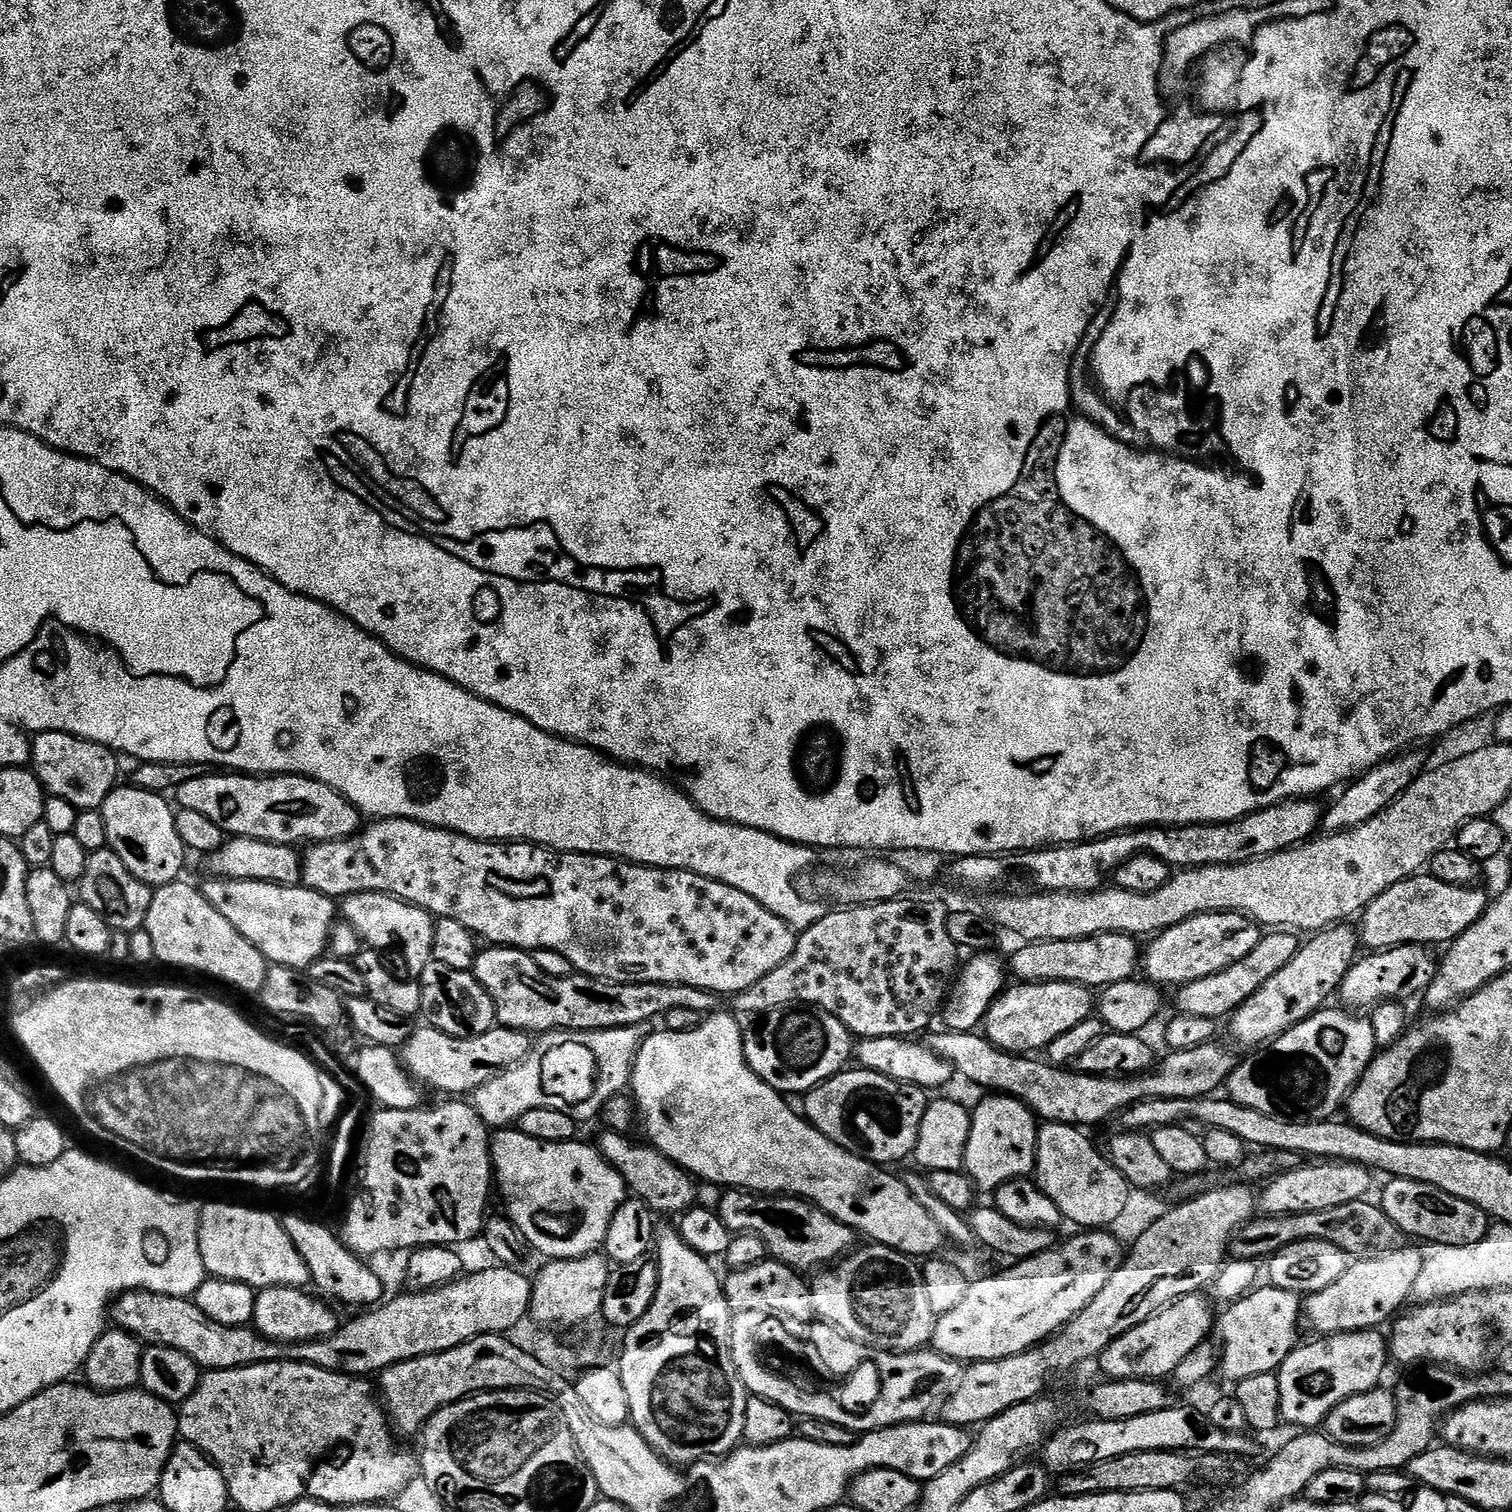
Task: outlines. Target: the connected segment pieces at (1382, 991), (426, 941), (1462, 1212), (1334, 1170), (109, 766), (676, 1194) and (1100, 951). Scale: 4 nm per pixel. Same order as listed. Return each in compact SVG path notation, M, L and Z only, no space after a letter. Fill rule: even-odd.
M1400 944L1397 948L1377 951L1368 957L1357 959L1340 983L1339 999L1344 999L1343 1007L1348 1010L1371 1010L1385 1002L1408 1002L1411 996L1419 997L1432 975L1436 973L1437 961L1427 947L1419 944Z
M359 892L343 897L342 916L350 926L354 926L354 930L358 930L361 941L369 949L397 948L404 955L413 977L419 978L422 970L426 970L426 966L432 963L436 920L431 912L385 892Z
M1392 1178L1387 1183L1382 1199L1383 1210L1390 1222L1404 1231L1405 1237L1417 1236L1420 1240L1429 1240L1432 1246L1474 1246L1486 1238L1490 1217L1478 1206L1462 1202L1462 1198L1454 1198L1454 1194L1446 1194L1446 1190L1438 1190L1422 1182Z
M1308 1162L1303 1166L1289 1168L1279 1173L1263 1185L1264 1193L1258 1196L1258 1208L1264 1216L1293 1216L1294 1214L1310 1214L1318 1210L1334 1210L1334 1206L1346 1206L1346 1202L1365 1199L1372 1188L1373 1173L1361 1164L1345 1164L1343 1162Z
M42 732L32 740L31 771L35 772L45 793L49 797L57 796L68 804L73 804L76 810L103 809L108 795L118 786L121 779L116 761L116 753L111 748L102 746L98 742L84 740L81 736L71 736L68 732Z
M611 1130L601 1131L598 1147L600 1153L618 1170L625 1185L630 1189L631 1195L637 1200L644 1200L653 1213L676 1212L683 1214L696 1204L696 1184L679 1164L666 1158L659 1150L653 1148L651 1143L639 1144L631 1140L631 1135Z
M1103 932L1097 936L1087 936L1077 940L1038 940L1025 943L1012 956L1012 972L1017 981L1026 984L1045 984L1046 982L1070 982L1081 984L1083 988L1103 990L1114 982L1126 982L1137 975L1142 964L1142 948L1139 948L1137 937Z

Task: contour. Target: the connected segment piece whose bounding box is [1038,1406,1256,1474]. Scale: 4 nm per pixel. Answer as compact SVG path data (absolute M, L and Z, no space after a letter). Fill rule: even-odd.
M1163 1408L1154 1414L1138 1414L1138 1418L1125 1420L1102 1420L1088 1418L1085 1424L1076 1424L1065 1432L1059 1431L1045 1442L1038 1452L1038 1460L1049 1473L1072 1474L1087 1469L1093 1464L1101 1464L1110 1458L1122 1458L1122 1454L1134 1454L1146 1450L1163 1452L1183 1452L1203 1454L1219 1452L1222 1456L1249 1458L1256 1452L1256 1444L1251 1435L1241 1432L1227 1432L1219 1429L1211 1421L1209 1413L1196 1408Z

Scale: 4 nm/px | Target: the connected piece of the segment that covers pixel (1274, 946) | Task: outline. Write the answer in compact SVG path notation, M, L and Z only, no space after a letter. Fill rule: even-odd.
M1272 930L1267 934L1261 935L1258 946L1242 958L1242 962L1234 962L1234 966L1226 966L1226 970L1216 972L1213 976L1198 978L1189 984L1181 984L1175 989L1176 1009L1181 1016L1193 1016L1194 1018L1210 1018L1217 1022L1223 1021L1222 1018L1231 1017L1232 1013L1238 1011L1240 1007L1254 995L1290 958L1294 958L1298 947L1298 940L1291 931Z

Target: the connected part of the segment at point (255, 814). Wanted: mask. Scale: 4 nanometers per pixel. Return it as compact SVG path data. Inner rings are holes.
M216 774L220 776L192 776L189 780L184 780L180 784L180 789L176 792L175 803L180 808L186 810L194 810L198 814L206 814L206 818L210 818L210 822L218 822L218 826L222 826L222 830L229 837L245 836L246 838L258 838L262 842L270 842L271 844L291 844L293 846L312 844L321 844L327 840L341 840L347 836L355 836L362 827L362 814L346 799L338 790L334 790L330 786L326 786L317 780L311 780L308 776L286 776L283 774L268 774L261 778L256 774Z

